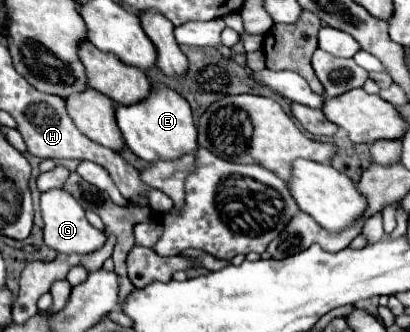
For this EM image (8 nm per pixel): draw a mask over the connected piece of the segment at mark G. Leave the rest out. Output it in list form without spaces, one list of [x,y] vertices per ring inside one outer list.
[[[64,189],[44,191],[40,197],[40,209],[42,209],[42,219],[44,219],[44,241],[54,251],[58,251],[58,253],[92,253],[104,245],[106,235],[88,223],[80,203]]]

